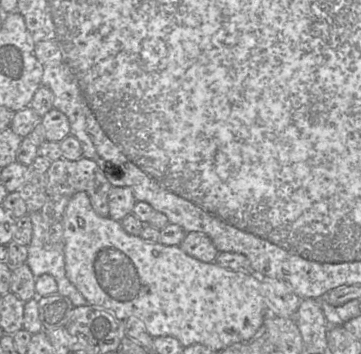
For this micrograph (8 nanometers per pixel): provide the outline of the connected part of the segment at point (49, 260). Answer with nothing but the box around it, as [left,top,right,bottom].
[26,212,90,307]

